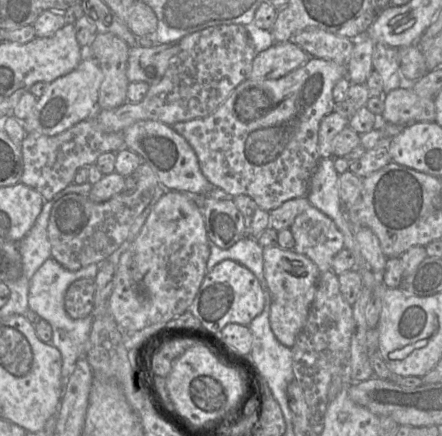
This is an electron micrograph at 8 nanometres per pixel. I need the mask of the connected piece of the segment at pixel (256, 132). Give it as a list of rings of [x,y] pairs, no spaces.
[[[309,58],[304,65],[279,79],[247,78],[210,115],[177,122],[172,128],[191,145],[203,175],[214,188],[224,191],[228,197],[247,195],[259,208],[270,212],[288,200],[308,194],[311,178],[321,160],[318,149],[320,124],[335,109],[332,92],[343,77],[347,77],[346,66],[320,58]]]

